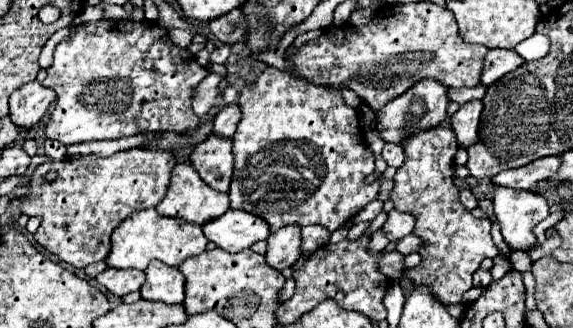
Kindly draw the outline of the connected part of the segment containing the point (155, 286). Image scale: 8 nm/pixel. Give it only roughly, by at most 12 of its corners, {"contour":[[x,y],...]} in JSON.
{"contour":[[152,261],[142,299],[168,305],[184,301],[184,275]]}

